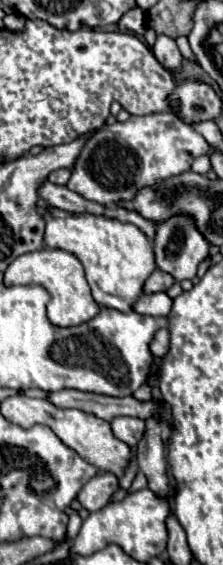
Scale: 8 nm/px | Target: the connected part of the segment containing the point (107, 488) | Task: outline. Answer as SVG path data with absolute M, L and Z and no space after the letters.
M114 473L96 475L82 487L82 491L78 495L78 501L90 513L100 511L100 509L104 509L108 505L112 495L120 489L118 483L120 483L120 479Z

